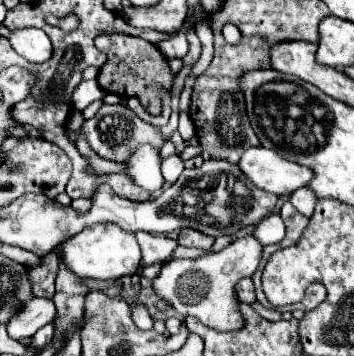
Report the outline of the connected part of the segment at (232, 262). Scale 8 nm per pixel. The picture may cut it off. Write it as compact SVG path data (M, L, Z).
M242 236L224 250L208 252L198 260L170 260L164 264L160 276L154 278L154 290L182 316L194 316L218 332L240 330L244 326L244 318L238 308L240 302L234 294L234 286L238 280L252 276L258 270L262 248L264 246L254 236Z

